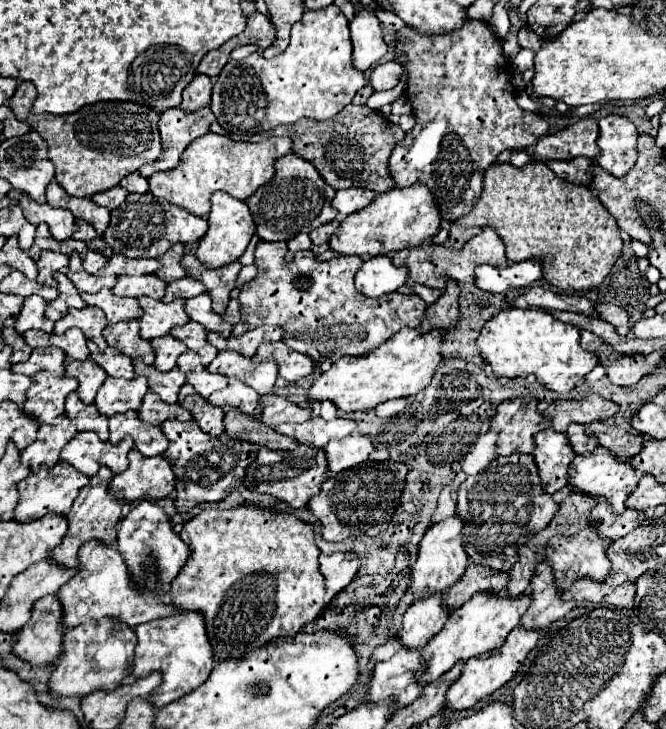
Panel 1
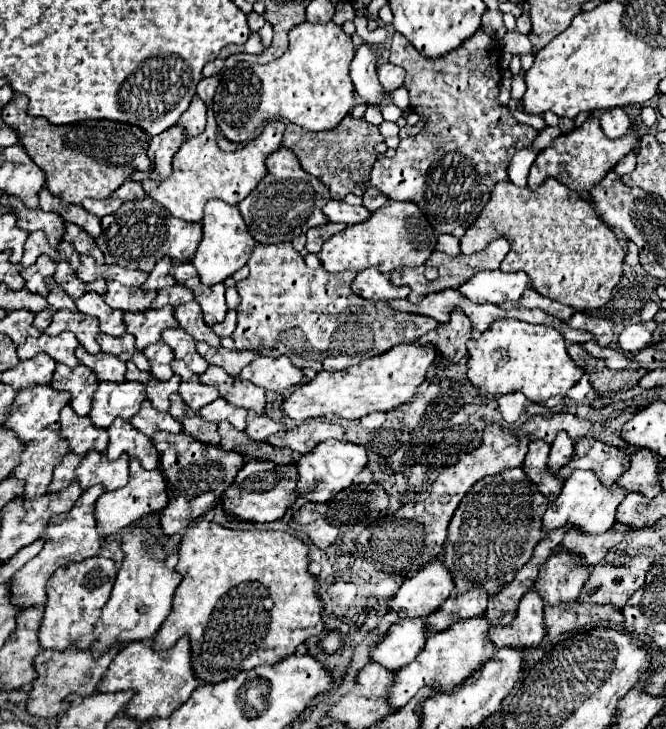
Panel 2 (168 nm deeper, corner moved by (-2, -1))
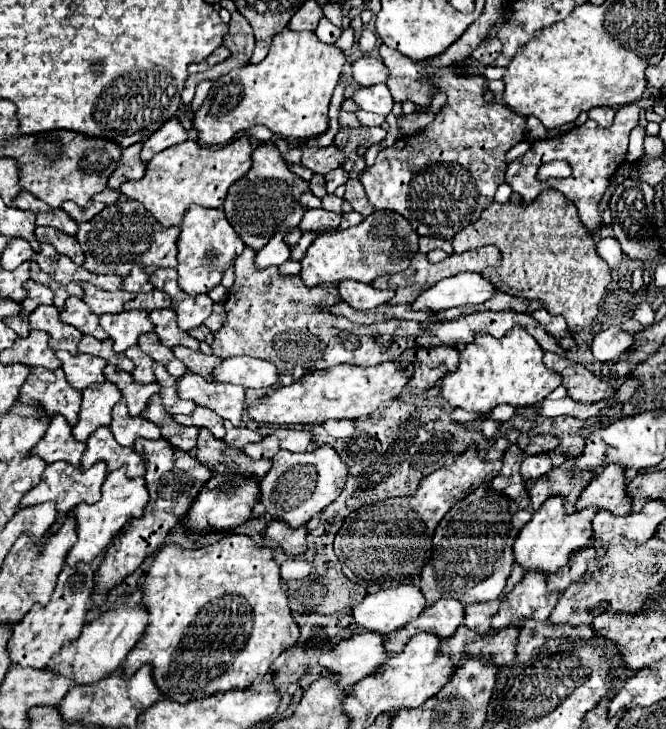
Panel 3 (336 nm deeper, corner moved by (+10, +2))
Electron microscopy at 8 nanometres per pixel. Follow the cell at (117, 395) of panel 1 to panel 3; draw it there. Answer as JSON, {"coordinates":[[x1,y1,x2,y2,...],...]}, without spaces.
{"coordinates":[[104,382,96,386,88,386,82,392,82,408,80,408,80,420,72,428,72,436,78,442,86,442,88,436,100,428,100,426,110,426,110,410,116,402,120,402,122,394,116,384]]}

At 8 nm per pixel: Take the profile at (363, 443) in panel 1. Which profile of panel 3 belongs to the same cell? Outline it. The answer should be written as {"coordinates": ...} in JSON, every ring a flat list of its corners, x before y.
{"coordinates":[[320,446,304,454,282,450,272,458,272,468,260,480,260,504,268,520,282,520,290,528,300,528,338,498,346,478,348,468,330,446]]}

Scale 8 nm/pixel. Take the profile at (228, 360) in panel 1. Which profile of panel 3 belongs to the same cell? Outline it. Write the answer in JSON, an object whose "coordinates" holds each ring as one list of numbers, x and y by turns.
{"coordinates":[[184,374,178,380,178,396,196,402,196,406,210,408,220,418,232,422,232,426,242,424,244,412,244,388,222,382,206,382,198,374]]}

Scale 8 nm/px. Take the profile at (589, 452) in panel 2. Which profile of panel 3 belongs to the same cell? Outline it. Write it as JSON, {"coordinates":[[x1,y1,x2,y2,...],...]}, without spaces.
{"coordinates":[[556,468,538,480,528,480,526,492,530,494,530,508,538,510,548,496,562,496,566,512,572,514,580,492,588,486,588,482,594,476,596,476,596,472,570,474,570,470,566,470,566,468]]}

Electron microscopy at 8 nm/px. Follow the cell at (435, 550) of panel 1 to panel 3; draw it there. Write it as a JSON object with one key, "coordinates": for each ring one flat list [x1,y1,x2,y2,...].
{"coordinates":[[408,584,368,594,352,608,352,616,356,626,386,636,416,620,424,608,426,600,420,588]]}

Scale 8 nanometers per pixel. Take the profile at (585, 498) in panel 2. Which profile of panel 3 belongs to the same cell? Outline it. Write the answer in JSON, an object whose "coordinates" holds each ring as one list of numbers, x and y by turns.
{"coordinates":[[548,498,538,512,534,512,532,520,520,530,512,552,516,564,524,568,524,572,540,572,540,574,556,574,564,568,570,556,582,548,590,546,592,536,592,518,596,516,594,508,586,508,582,512,566,514,564,512,564,498]]}

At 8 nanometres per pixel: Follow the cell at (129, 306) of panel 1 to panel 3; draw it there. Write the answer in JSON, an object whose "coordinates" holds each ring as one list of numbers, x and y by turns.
{"coordinates":[[72,296,72,298,66,300,64,312,60,312,60,320,64,324,70,324,70,326,78,328,82,334,90,334,90,336,94,336,98,340,108,338,108,334,98,324,98,316,92,314,92,310,88,310,88,306,80,298]]}

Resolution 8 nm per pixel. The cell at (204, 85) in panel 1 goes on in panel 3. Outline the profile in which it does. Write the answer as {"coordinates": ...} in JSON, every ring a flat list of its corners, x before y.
{"coordinates":[[170,118,160,130,156,130,156,134,152,134,150,138,146,138,142,142,140,158,146,164,154,154,158,154,174,144,180,144,184,140,188,140,188,132,182,128,182,124,176,118]]}

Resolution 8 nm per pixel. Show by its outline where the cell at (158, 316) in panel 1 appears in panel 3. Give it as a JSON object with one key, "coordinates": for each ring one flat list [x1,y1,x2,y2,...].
{"coordinates":[[130,310,120,314,104,314,100,316,100,326,108,332,114,342,114,350,120,354,126,348,138,342,138,336,144,332,152,332,154,326,144,310]]}

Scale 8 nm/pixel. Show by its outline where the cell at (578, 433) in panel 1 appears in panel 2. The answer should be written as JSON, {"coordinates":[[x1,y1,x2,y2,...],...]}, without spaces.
{"coordinates":[[558,433,550,451,550,467,558,471,572,459,572,453,574,453,574,441,568,437,568,433]]}

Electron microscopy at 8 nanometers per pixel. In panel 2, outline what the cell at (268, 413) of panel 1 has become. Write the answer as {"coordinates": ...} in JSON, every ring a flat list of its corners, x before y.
{"coordinates":[[248,413,248,425,246,425,246,433,250,439,254,441,266,441,268,435,282,435,286,429,282,423,272,421,268,415,256,415,256,413]]}

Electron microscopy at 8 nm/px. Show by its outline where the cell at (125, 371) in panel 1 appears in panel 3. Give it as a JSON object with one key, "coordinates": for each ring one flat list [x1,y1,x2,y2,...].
{"coordinates":[[56,352,56,358,62,362,62,370,66,380,76,388,76,390,86,390,92,384,102,384,104,382,104,366,106,362,102,358,90,356,90,354,76,354,70,356,68,352]]}

